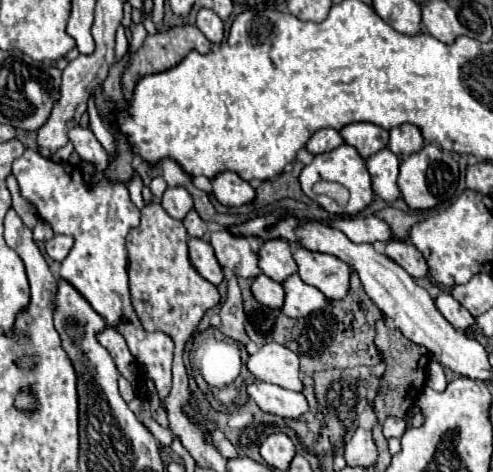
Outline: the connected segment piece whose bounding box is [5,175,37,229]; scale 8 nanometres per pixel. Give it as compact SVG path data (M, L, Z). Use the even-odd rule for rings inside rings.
M9 175L9 179L5 179L5 185L9 187L9 193L11 193L11 199L13 199L13 209L17 211L17 215L21 217L21 221L33 229L35 223L37 223L37 211L21 197L19 193L19 187L17 187L17 179L13 175Z

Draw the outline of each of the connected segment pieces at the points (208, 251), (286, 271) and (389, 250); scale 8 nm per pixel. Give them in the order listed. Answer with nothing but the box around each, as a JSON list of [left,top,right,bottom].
[[189,239,223,285],[259,239,297,281],[385,241,429,277]]

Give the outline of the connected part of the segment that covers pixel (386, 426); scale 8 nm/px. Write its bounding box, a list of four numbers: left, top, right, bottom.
[383,417,407,439]

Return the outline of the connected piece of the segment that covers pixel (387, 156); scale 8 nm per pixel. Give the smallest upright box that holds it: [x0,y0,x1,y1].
[365,149,401,203]

